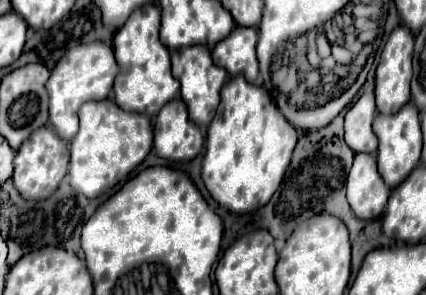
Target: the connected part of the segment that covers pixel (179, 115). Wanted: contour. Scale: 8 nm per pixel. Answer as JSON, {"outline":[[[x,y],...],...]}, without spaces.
{"outline":[[[177,97],[163,105],[153,121],[153,147],[169,161],[191,161],[203,147],[201,129],[191,123],[185,103]]]}

